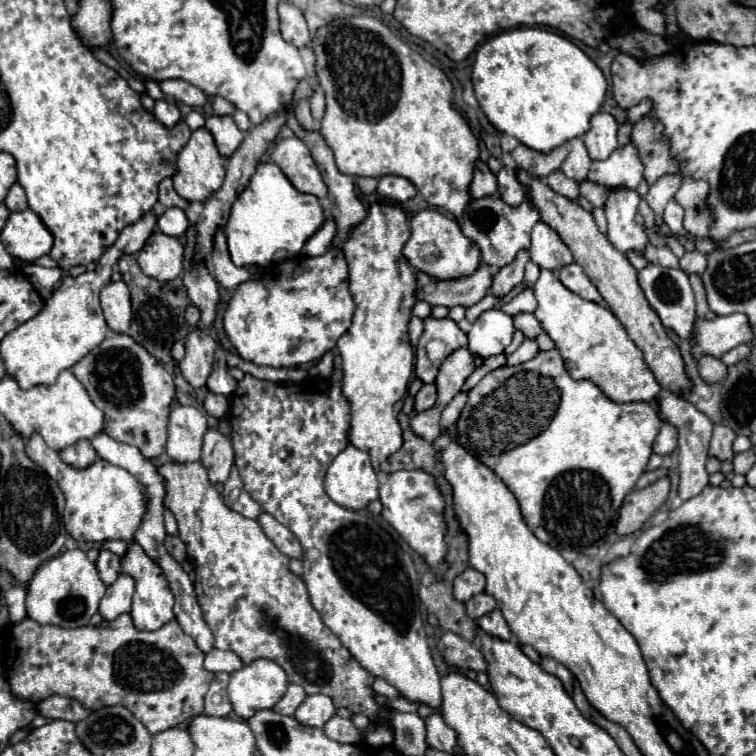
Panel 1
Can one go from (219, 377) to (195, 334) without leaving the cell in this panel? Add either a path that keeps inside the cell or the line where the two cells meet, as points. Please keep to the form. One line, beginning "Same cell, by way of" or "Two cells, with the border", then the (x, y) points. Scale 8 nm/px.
Two cells, with the border (206, 386), (208, 377), (210, 376), (210, 373), (213, 371), (214, 368), (215, 354), (217, 353), (217, 350), (220, 347)

